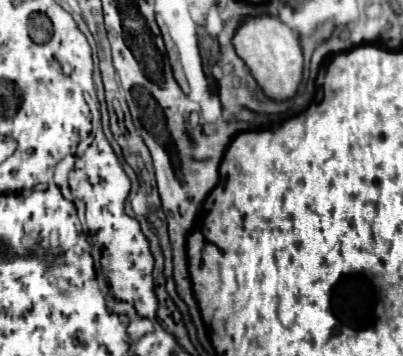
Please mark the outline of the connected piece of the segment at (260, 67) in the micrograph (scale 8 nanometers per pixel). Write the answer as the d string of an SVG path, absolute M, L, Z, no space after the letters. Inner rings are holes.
M268 14L244 18L232 38L232 44L234 44L236 54L250 68L258 86L268 98L288 100L296 94L300 80L302 80L302 68L304 68L302 50L298 44L298 36L280 18L268 16Z

